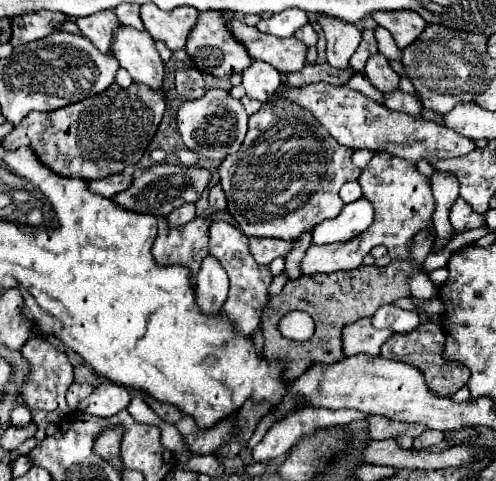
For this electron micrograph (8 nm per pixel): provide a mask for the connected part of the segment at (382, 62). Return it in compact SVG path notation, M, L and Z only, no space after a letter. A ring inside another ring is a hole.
M376 54L372 56L372 60L368 60L366 76L370 84L382 94L392 94L400 88L400 76L390 68L388 60L382 54Z

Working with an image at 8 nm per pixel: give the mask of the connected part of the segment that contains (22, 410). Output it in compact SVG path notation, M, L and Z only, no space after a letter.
M20 402L20 404L16 404L16 406L12 408L10 418L12 418L12 426L22 428L22 426L28 426L28 424L32 422L32 412Z

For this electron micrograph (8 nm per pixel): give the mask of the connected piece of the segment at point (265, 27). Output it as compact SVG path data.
M288 8L284 12L272 14L270 18L262 18L258 22L258 30L266 34L280 34L280 36L292 36L300 26L308 22L306 12L300 12L296 8Z

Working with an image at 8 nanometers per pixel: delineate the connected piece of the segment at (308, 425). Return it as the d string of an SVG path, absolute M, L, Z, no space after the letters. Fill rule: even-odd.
M304 406L272 424L272 428L266 432L262 442L252 450L252 456L256 462L274 460L292 446L296 446L304 436L316 432L318 428L334 426L334 424L346 424L352 420L364 420L368 414L352 412L352 410L326 410L326 408L310 408Z

